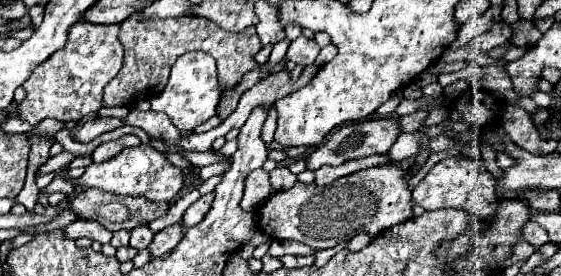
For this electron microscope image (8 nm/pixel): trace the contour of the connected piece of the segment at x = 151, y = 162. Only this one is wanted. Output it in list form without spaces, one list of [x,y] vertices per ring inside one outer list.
[[[138,145],[138,147],[126,147],[120,155],[116,155],[110,161],[104,163],[92,163],[86,167],[84,175],[76,179],[76,185],[80,189],[98,187],[102,191],[110,191],[116,195],[132,195],[132,197],[146,197],[150,201],[166,201],[170,203],[176,193],[182,189],[182,171],[174,167],[162,153],[154,151],[150,145]]]

